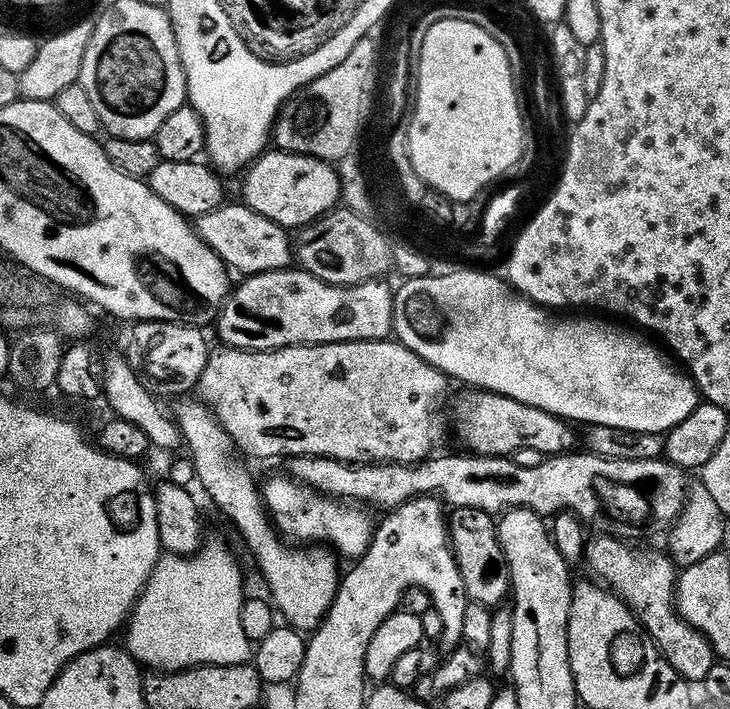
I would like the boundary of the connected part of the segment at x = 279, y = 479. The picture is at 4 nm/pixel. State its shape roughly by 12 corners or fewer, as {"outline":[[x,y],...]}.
{"outline":[[287,474],[262,484],[264,507],[292,542],[341,557],[367,550],[367,507]]}

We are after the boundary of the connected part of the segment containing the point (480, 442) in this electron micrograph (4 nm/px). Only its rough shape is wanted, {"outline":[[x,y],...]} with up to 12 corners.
{"outline":[[483,390],[451,401],[469,453],[573,447],[569,421]]}

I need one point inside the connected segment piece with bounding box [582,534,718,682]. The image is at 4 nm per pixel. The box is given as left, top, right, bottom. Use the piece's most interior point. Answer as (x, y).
(646, 581)

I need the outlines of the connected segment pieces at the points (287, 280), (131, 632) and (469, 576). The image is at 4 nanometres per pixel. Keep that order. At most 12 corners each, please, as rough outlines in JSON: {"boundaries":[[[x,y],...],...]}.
{"boundaries":[[[299,266],[244,276],[214,327],[229,348],[386,340],[393,285]],[[224,544],[161,555],[123,629],[148,670],[242,664]],[[458,508],[448,539],[469,601],[509,599],[493,513]]]}

